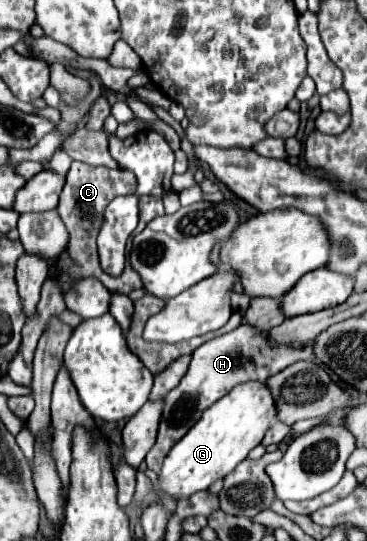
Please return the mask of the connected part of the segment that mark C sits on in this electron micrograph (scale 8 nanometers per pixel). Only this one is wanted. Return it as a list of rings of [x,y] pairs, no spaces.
[[[73,161],[71,169],[67,173],[67,183],[63,187],[63,197],[59,197],[59,217],[67,227],[69,233],[69,243],[65,251],[55,259],[55,281],[59,289],[65,293],[69,291],[77,281],[95,275],[109,291],[129,295],[135,289],[143,289],[143,281],[139,273],[131,267],[125,269],[121,277],[107,277],[99,269],[99,259],[97,259],[97,235],[103,225],[103,213],[105,207],[119,195],[131,195],[135,193],[135,175],[125,169],[107,169],[107,167],[91,167],[87,163]]]

